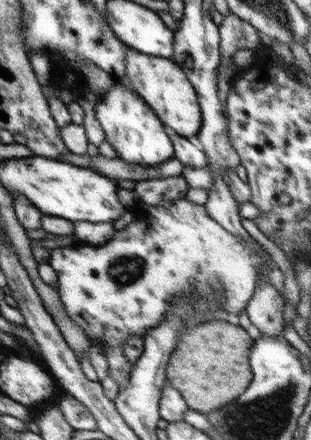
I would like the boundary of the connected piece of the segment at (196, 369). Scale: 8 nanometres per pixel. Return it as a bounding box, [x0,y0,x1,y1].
[167,320,252,412]

